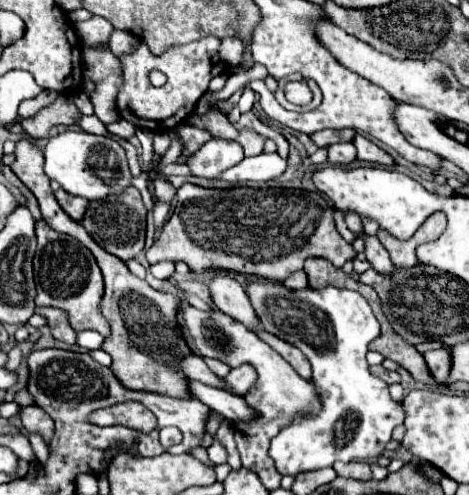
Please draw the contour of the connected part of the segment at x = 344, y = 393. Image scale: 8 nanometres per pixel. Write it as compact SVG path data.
M247 282L245 292L249 302L263 326L263 330L275 334L277 338L297 346L307 360L311 362L313 376L311 382L321 400L321 410L315 416L295 416L291 424L287 424L273 440L269 448L269 456L275 460L275 468L279 474L299 474L307 470L319 470L325 466L333 466L333 462L353 462L353 460L375 460L383 454L385 444L391 440L391 432L395 426L403 424L405 412L403 406L393 402L389 396L389 386L369 372L369 364L365 360L367 346L379 334L379 322L371 312L367 300L353 290L325 286L315 290L311 286L303 290L291 290L281 282Z

